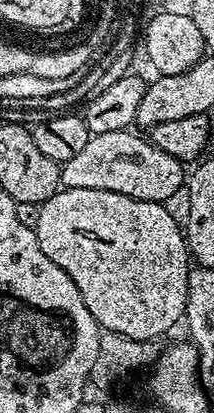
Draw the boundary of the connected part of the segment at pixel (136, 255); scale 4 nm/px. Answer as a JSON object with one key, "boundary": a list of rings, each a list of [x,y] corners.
{"boundary":[[[62,187],[40,207],[35,229],[37,245],[59,270],[67,274],[67,278],[71,278],[71,282],[75,282],[84,305],[91,310],[91,318],[95,318],[100,328],[127,338],[156,341],[157,336],[182,323],[187,306],[191,257],[182,225],[165,209],[168,207],[164,203],[127,198],[127,194],[115,194],[111,190]]]}

